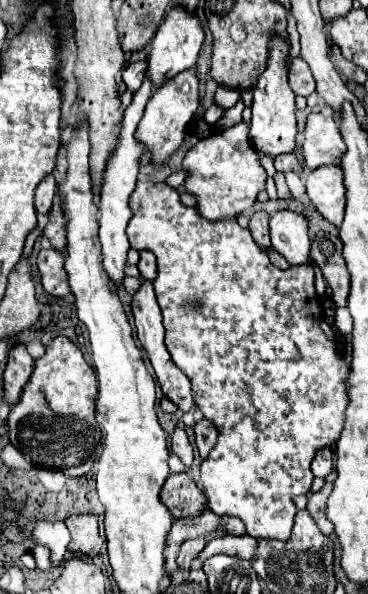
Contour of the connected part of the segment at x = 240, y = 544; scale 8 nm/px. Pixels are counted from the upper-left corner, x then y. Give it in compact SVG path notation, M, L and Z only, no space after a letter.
M225 534L221 538L213 538L211 542L207 542L207 546L203 548L203 552L199 554L199 560L205 562L211 556L217 554L227 554L227 556L237 556L243 560L251 560L255 554L255 546L257 540L243 534L243 536L235 536L235 534Z

